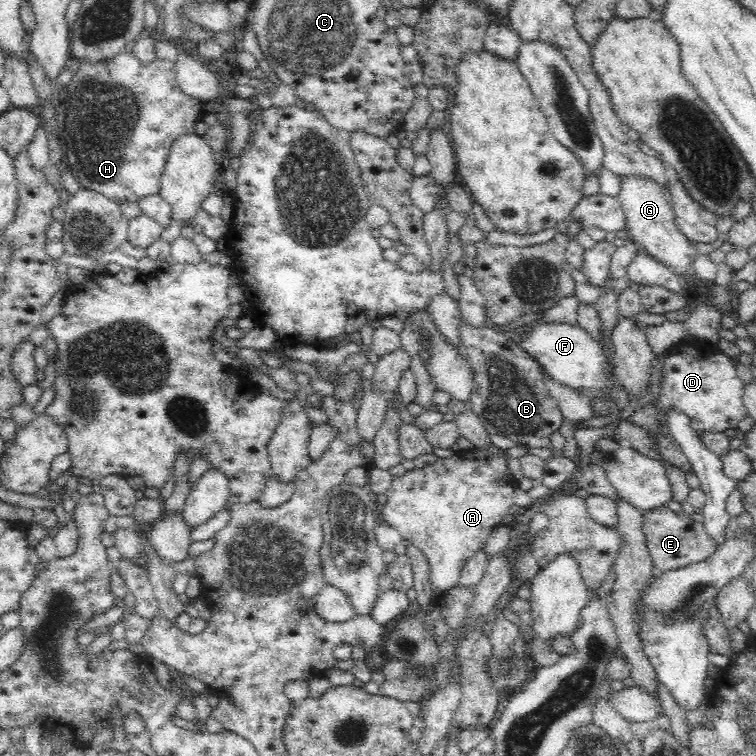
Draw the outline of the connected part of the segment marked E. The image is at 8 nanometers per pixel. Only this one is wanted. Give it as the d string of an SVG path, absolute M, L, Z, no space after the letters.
M658 507L654 511L640 511L644 543L655 572L668 571L706 560L715 551L715 541L708 535L701 522L679 514L668 507Z

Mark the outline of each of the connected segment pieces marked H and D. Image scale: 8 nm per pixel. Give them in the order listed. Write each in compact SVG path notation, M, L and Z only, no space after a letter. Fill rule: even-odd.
M122 50L120 54L117 54L113 59L105 63L92 65L88 62L80 62L79 67L80 70L76 72L76 76L72 78L72 82L66 88L68 96L66 97L66 102L63 102L64 106L66 106L66 122L63 122L64 130L62 130L61 141L64 164L73 173L74 177L76 177L80 186L106 196L106 198L118 206L124 204L124 202L139 204L140 200L148 196L159 195L161 177L163 176L164 166L167 164L168 152L171 151L172 144L180 136L194 134L194 122L205 116L200 110L200 105L203 102L182 92L179 84L176 83L175 65L172 65L170 62L164 62L164 60L158 60L158 62L152 61L150 64L144 65L136 59L133 51L126 52Z
M714 351L712 356L678 356L676 352L664 358L663 376L658 398L660 414L666 414L668 406L674 406L689 416L692 429L702 435L704 431L722 433L726 429L737 429L747 413L742 395L744 383L728 356Z

